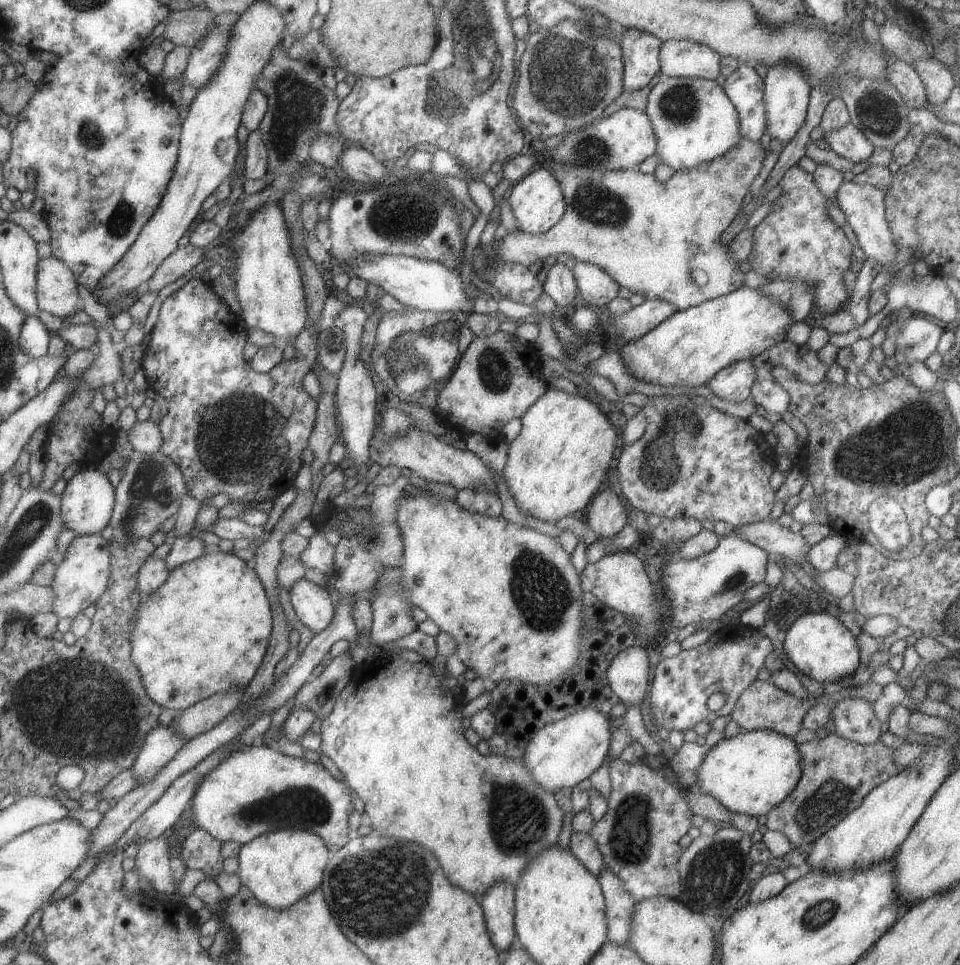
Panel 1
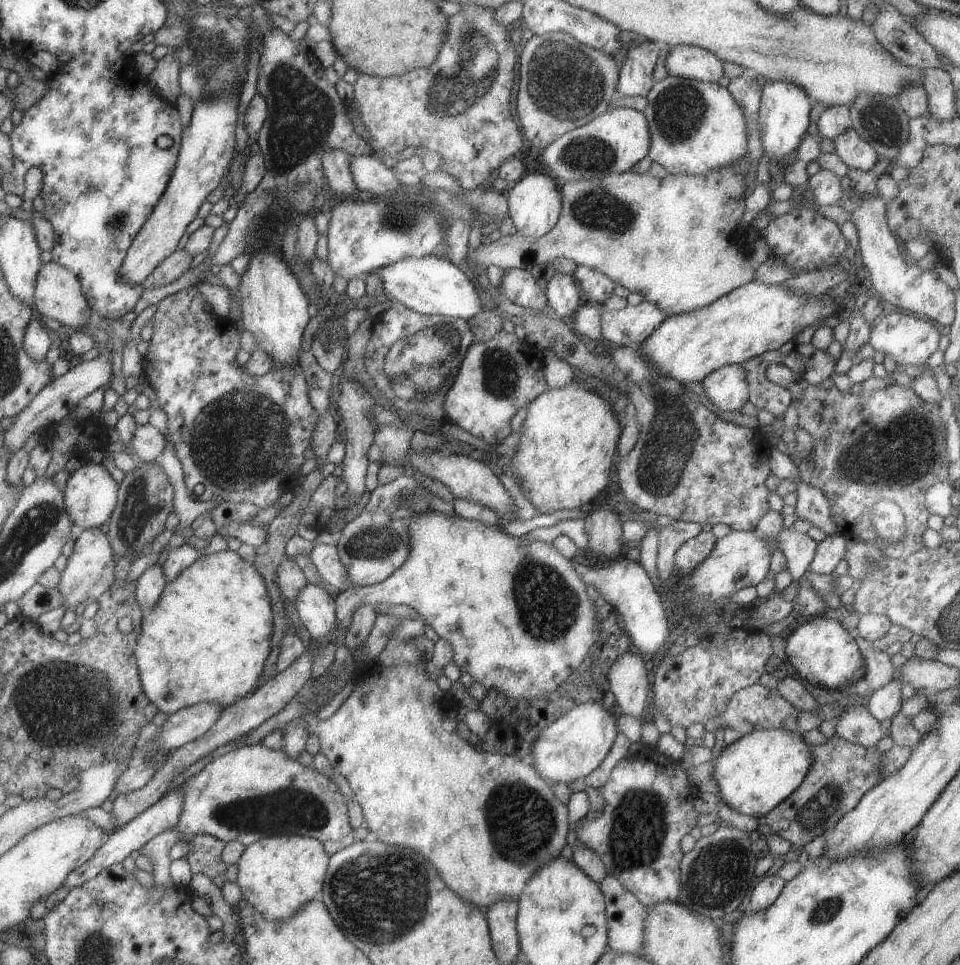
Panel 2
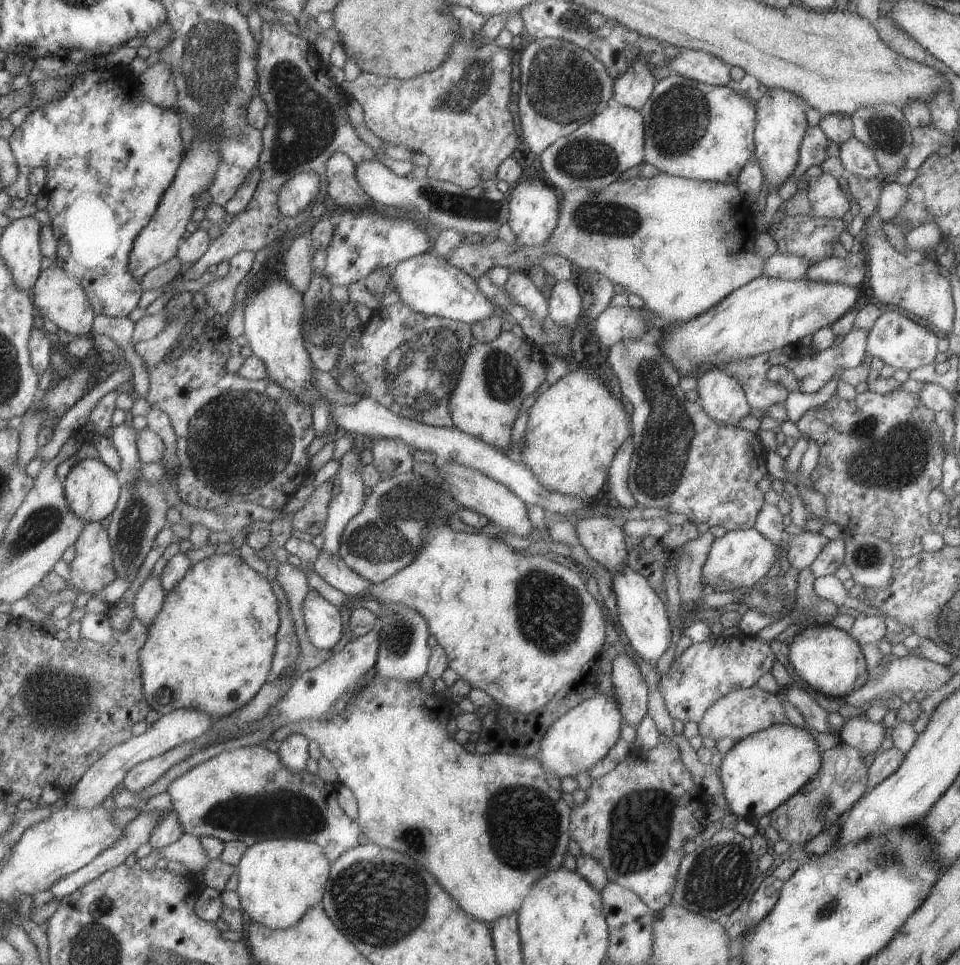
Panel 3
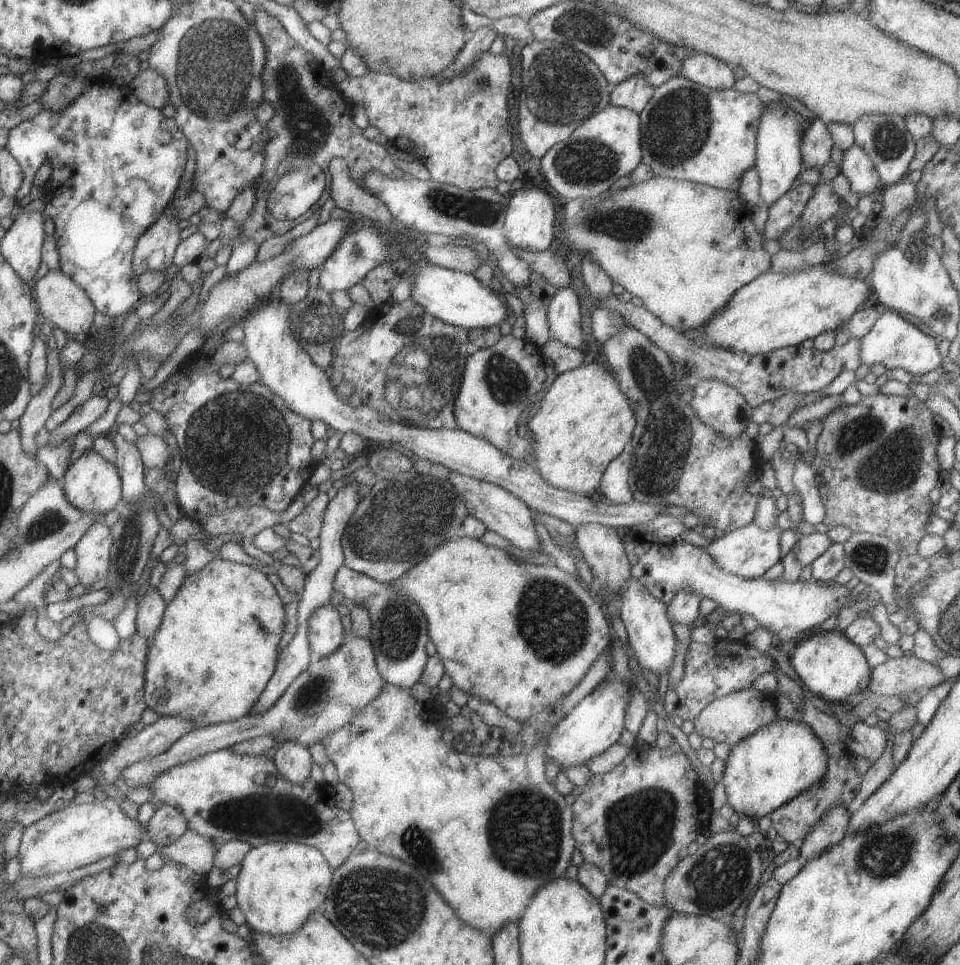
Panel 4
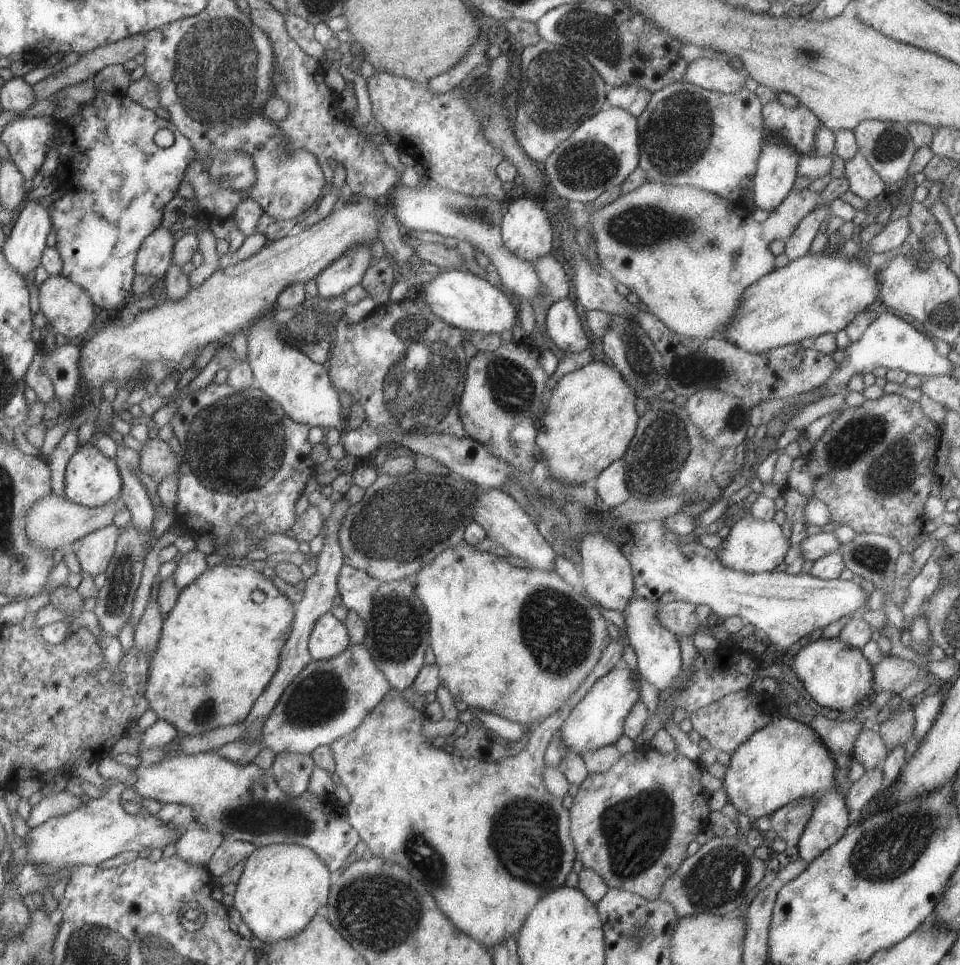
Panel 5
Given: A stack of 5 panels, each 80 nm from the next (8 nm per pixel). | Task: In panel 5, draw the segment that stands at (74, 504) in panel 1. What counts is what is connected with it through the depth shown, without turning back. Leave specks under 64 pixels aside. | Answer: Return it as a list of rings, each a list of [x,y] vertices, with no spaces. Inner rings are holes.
[[[91,442],[78,448],[68,460],[64,474],[64,496],[84,507],[100,507],[115,501],[121,492],[120,474],[114,459],[104,456]]]

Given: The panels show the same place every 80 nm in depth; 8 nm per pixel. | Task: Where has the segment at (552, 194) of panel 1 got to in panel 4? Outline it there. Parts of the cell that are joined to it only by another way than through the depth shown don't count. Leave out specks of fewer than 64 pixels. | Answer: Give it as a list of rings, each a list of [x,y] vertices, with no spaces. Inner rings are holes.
[[[537,186],[516,190],[510,197],[504,218],[504,237],[513,246],[529,252],[545,250],[555,233],[555,208],[553,198]]]

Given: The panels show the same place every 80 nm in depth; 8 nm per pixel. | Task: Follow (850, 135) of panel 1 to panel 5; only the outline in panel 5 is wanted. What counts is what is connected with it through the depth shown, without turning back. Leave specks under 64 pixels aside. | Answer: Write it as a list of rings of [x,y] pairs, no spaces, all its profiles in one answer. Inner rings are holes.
[[[859,151],[844,160],[844,177],[847,179],[848,189],[865,201],[872,198],[882,200],[887,191],[886,184],[883,184]]]

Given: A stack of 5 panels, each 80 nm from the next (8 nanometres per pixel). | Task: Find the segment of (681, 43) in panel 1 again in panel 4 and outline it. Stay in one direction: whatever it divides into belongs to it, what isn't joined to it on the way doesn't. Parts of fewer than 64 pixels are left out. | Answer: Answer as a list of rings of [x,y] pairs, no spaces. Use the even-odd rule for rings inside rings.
[[[705,53],[680,59],[678,74],[695,84],[715,89],[731,89],[735,78],[731,66]]]

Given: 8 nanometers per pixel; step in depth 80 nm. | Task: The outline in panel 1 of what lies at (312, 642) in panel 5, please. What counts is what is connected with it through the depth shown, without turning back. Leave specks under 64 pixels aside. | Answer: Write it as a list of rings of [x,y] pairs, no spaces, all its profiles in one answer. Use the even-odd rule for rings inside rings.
[[[301,578],[291,584],[287,592],[297,620],[313,634],[329,625],[334,616],[334,608],[325,589]]]

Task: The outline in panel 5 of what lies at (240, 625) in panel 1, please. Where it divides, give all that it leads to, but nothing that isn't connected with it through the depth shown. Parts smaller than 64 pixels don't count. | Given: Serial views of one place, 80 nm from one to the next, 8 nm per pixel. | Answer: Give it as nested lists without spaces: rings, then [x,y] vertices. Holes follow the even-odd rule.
[[[221,562],[201,571],[201,574],[198,574],[197,578],[194,578],[189,584],[186,584],[179,590],[174,605],[163,617],[155,650],[153,650],[153,654],[148,660],[148,680],[144,692],[148,708],[153,710],[159,719],[173,724],[174,728],[178,730],[179,735],[193,736],[209,732],[217,727],[244,722],[244,718],[249,714],[249,709],[253,706],[253,702],[257,700],[257,697],[263,692],[267,684],[269,684],[269,680],[271,680],[277,668],[281,647],[285,644],[292,629],[294,606],[295,604],[275,589],[269,577],[265,577],[251,566],[231,566]]]

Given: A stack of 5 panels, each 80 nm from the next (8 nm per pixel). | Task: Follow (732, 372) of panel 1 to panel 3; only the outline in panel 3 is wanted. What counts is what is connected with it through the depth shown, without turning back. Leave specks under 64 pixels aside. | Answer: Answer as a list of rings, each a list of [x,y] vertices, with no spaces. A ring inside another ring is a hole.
[[[707,369],[696,378],[696,392],[700,407],[715,421],[724,425],[737,426],[738,420],[747,415],[747,404],[741,383],[723,369]]]

